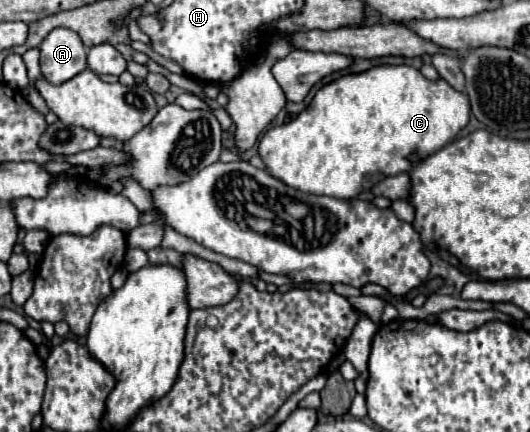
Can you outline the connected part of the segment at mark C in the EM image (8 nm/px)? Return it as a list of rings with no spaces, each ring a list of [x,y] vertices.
[[[381,65],[381,67],[373,67],[373,69],[369,69],[369,71],[365,71],[365,73],[359,73],[359,75],[341,77],[341,79],[333,81],[331,85],[325,85],[323,89],[319,89],[319,91],[315,93],[311,105],[309,105],[303,113],[299,113],[299,115],[295,117],[295,121],[285,123],[285,125],[279,125],[279,127],[269,127],[269,129],[265,131],[265,135],[263,135],[261,141],[259,141],[259,157],[261,157],[261,161],[265,163],[269,175],[273,175],[275,179],[283,181],[285,185],[289,185],[289,187],[293,187],[293,189],[297,189],[297,191],[313,193],[313,195],[327,195],[327,197],[337,197],[337,199],[353,199],[355,195],[359,195],[359,193],[371,189],[371,187],[361,187],[361,183],[363,183],[363,185],[373,185],[373,183],[385,179],[385,177],[399,175],[399,173],[407,173],[407,171],[413,167],[413,163],[407,161],[411,153],[419,151],[419,159],[425,159],[425,157],[433,155],[435,151],[439,151],[441,147],[445,147],[445,145],[447,145],[449,141],[453,141],[455,135],[467,125],[469,113],[471,113],[471,111],[469,111],[467,97],[465,97],[463,93],[455,91],[453,87],[449,87],[447,81],[441,79],[441,81],[433,83],[433,81],[425,79],[425,77],[421,75],[421,71],[417,71],[417,69],[409,67],[409,65]]]

